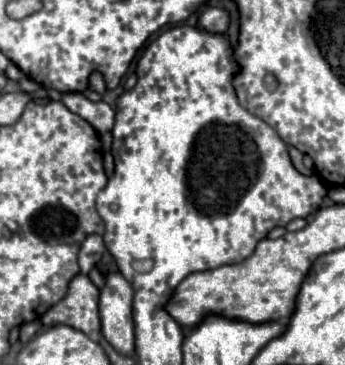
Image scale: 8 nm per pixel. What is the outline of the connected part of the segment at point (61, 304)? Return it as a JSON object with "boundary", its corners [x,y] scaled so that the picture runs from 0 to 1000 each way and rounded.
{"boundary":[[[220,753],[203,770],[197,808],[145,841],[122,863],[128,890],[203,890],[249,918],[290,907],[290,868],[284,868],[284,786],[249,759]]]}

